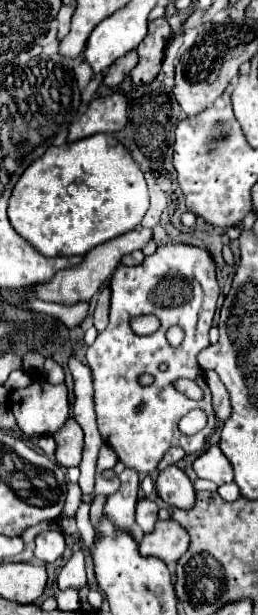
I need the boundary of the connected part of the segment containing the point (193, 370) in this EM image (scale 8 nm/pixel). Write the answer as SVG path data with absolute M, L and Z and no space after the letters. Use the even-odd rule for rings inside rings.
M167 243L157 247L157 251L145 257L145 261L137 267L119 265L111 279L109 325L89 347L87 363L95 385L95 413L99 433L103 435L103 441L117 453L119 461L141 475L151 473L165 451L171 447L181 447L185 455L199 453L215 427L211 391L195 357L209 345L209 329L215 315L217 297L219 285L211 255L205 249L181 243ZM135 315L157 315L161 327L153 335L137 337L129 327L129 319ZM171 325L181 325L185 329L185 339L179 347L171 347L165 339L165 331ZM161 363L167 363L165 373L159 369ZM141 373L151 373L155 377L153 385L141 387L137 383ZM181 377L193 379L203 389L201 401L187 399L173 387L173 383ZM195 407L207 413L209 423L195 435L183 435L177 423Z

